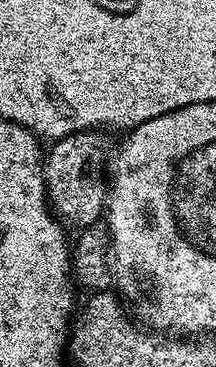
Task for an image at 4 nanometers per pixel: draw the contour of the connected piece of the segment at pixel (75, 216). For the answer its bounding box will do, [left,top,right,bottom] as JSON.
[44,130,106,229]

